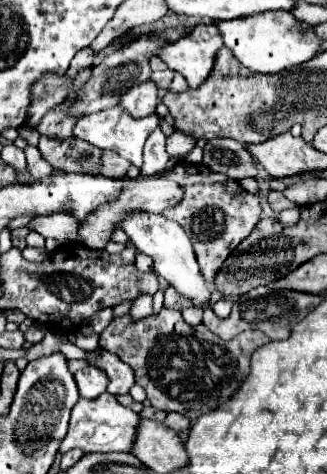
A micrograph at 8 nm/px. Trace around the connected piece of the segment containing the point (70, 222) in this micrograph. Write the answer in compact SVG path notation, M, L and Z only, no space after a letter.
M56 211L44 217L36 217L30 221L28 229L40 233L42 237L52 237L60 243L72 243L76 239L76 219L68 211Z

